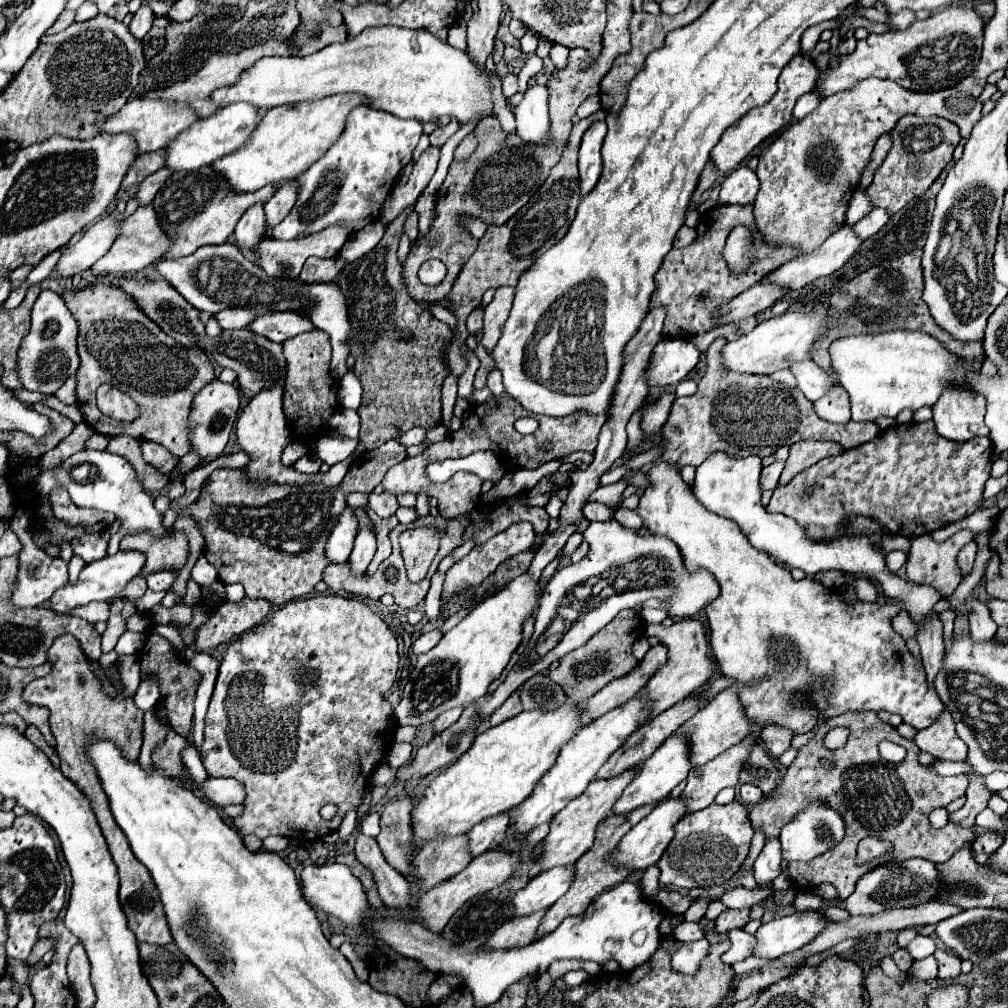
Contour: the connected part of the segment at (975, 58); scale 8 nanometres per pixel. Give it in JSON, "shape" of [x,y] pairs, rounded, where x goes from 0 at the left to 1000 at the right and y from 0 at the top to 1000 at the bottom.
{"shape":[[[961,5],[938,7],[918,21],[906,21],[898,31],[882,31],[876,35],[862,33],[850,41],[850,47],[842,55],[830,59],[830,66],[811,76],[809,90],[813,96],[822,96],[842,84],[848,84],[856,76],[872,76],[890,80],[894,86],[904,90],[930,90],[957,78],[969,66],[973,59],[975,25],[969,11]]]}

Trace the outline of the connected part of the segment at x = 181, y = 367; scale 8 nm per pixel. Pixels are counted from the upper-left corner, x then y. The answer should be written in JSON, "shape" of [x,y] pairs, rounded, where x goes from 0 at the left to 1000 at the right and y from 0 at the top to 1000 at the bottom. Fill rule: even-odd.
{"shape":[[[92,279],[88,287],[76,289],[76,291],[64,291],[63,299],[70,313],[78,320],[78,354],[80,364],[76,368],[76,402],[84,414],[84,418],[102,432],[114,434],[114,432],[130,432],[138,438],[154,438],[162,443],[166,443],[174,453],[182,453],[188,447],[188,434],[186,434],[186,416],[188,406],[193,396],[193,392],[211,378],[211,362],[207,360],[205,352],[199,346],[182,346],[172,334],[164,332],[142,309],[134,307],[134,299],[130,293],[126,293],[120,287],[112,287],[100,279]],[[110,380],[112,384],[120,386],[122,390],[128,390],[140,404],[140,414],[132,420],[114,418],[110,414],[104,414],[100,408],[94,408],[94,388],[98,382]]]}

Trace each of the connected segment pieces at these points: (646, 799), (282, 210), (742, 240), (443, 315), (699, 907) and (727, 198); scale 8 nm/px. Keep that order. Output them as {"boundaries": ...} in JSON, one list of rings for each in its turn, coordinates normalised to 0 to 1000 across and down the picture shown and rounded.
{"boundaries":[[[[666,729],[638,759],[638,765],[634,763],[634,767],[628,771],[628,775],[622,779],[622,783],[618,785],[618,789],[612,793],[612,797],[608,799],[608,809],[622,809],[638,799],[646,799],[646,797],[656,797],[664,791],[666,783],[670,779],[674,779],[676,775],[682,773],[682,767],[686,763],[686,755],[684,755],[684,737],[678,731],[670,731]]],[[[289,180],[281,184],[265,201],[263,201],[263,211],[265,211],[265,225],[273,225],[279,217],[285,215],[285,211],[291,207],[295,199],[295,182]]],[[[729,225],[721,235],[717,255],[727,271],[737,271],[745,263],[745,243],[745,229],[739,225]]],[[[420,301],[420,303],[428,309],[428,313],[430,313],[432,316],[439,318],[441,322],[445,322],[445,326],[447,326],[447,328],[451,328],[451,326],[453,326],[453,314],[451,314],[445,307],[441,307],[441,305],[434,303],[434,301]]],[[[715,888],[709,891],[690,892],[689,895],[684,900],[679,907],[679,913],[683,915],[692,915],[699,909],[701,901],[706,894],[714,893]]],[[[735,164],[729,170],[725,170],[719,180],[715,182],[713,201],[725,201],[725,203],[743,203],[749,199],[749,193],[753,189],[753,178],[749,170]]]]}

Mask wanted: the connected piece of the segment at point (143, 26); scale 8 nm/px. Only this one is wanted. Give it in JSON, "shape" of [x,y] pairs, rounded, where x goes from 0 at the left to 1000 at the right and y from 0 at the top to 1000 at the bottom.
{"shape":[[[142,5],[142,7],[132,15],[132,19],[130,19],[130,23],[128,23],[128,31],[132,33],[132,37],[142,39],[144,33],[146,33],[150,27],[152,27],[152,11],[150,11],[146,5]]]}

